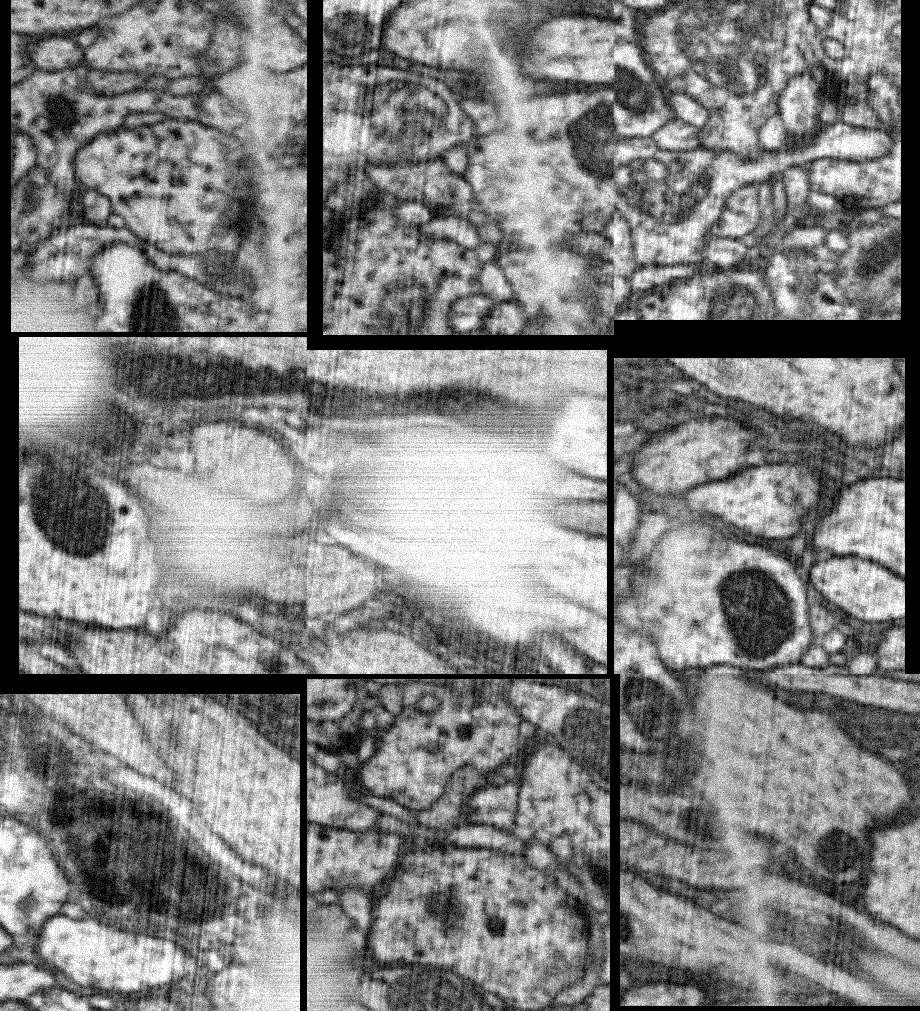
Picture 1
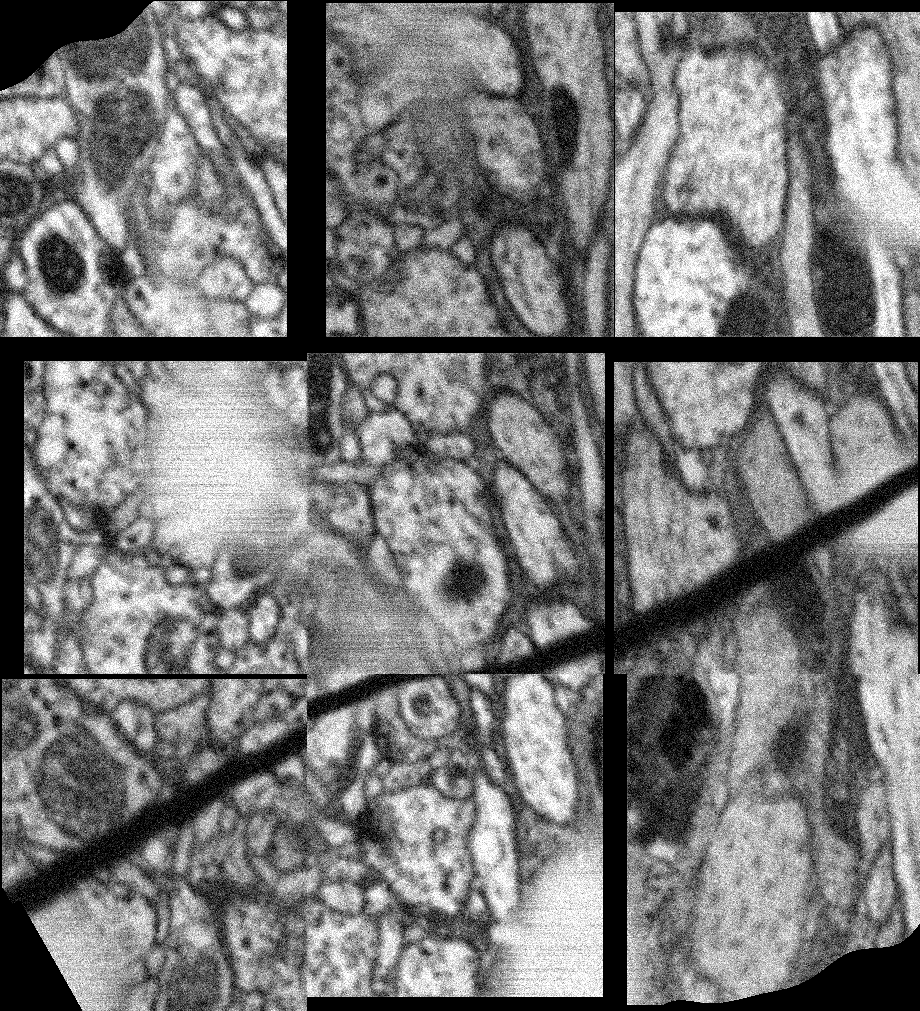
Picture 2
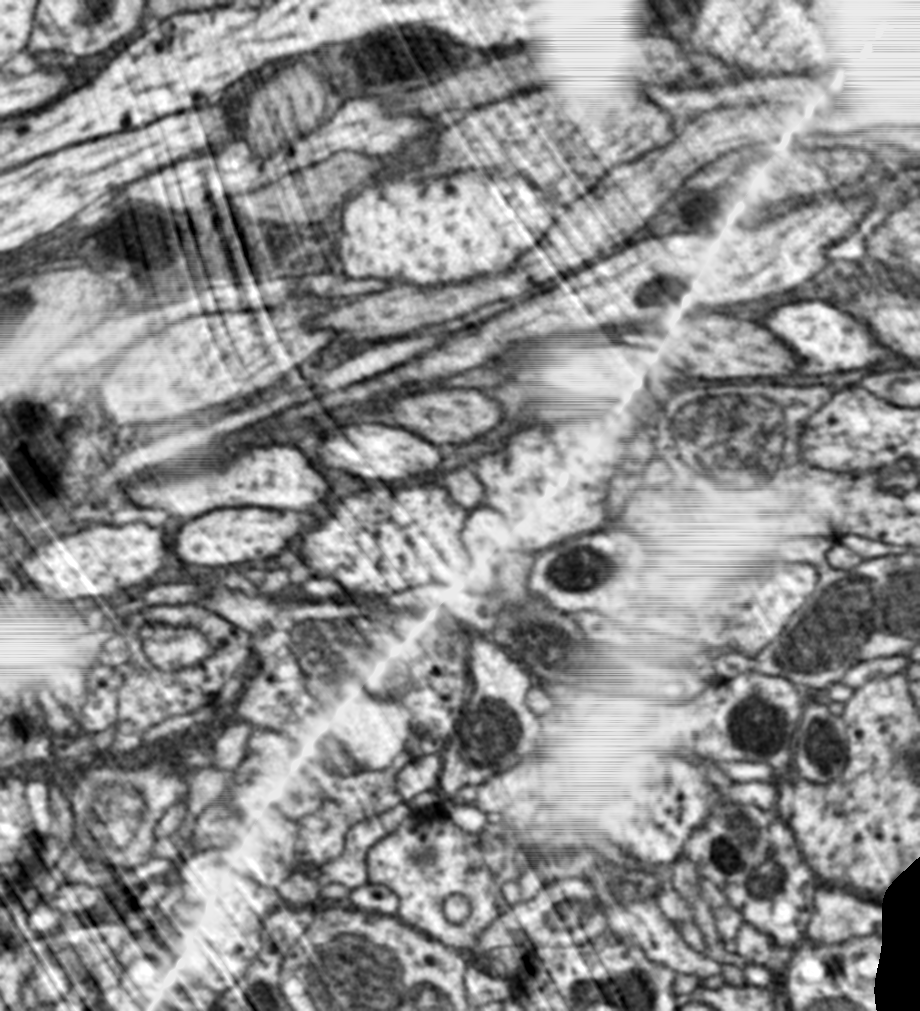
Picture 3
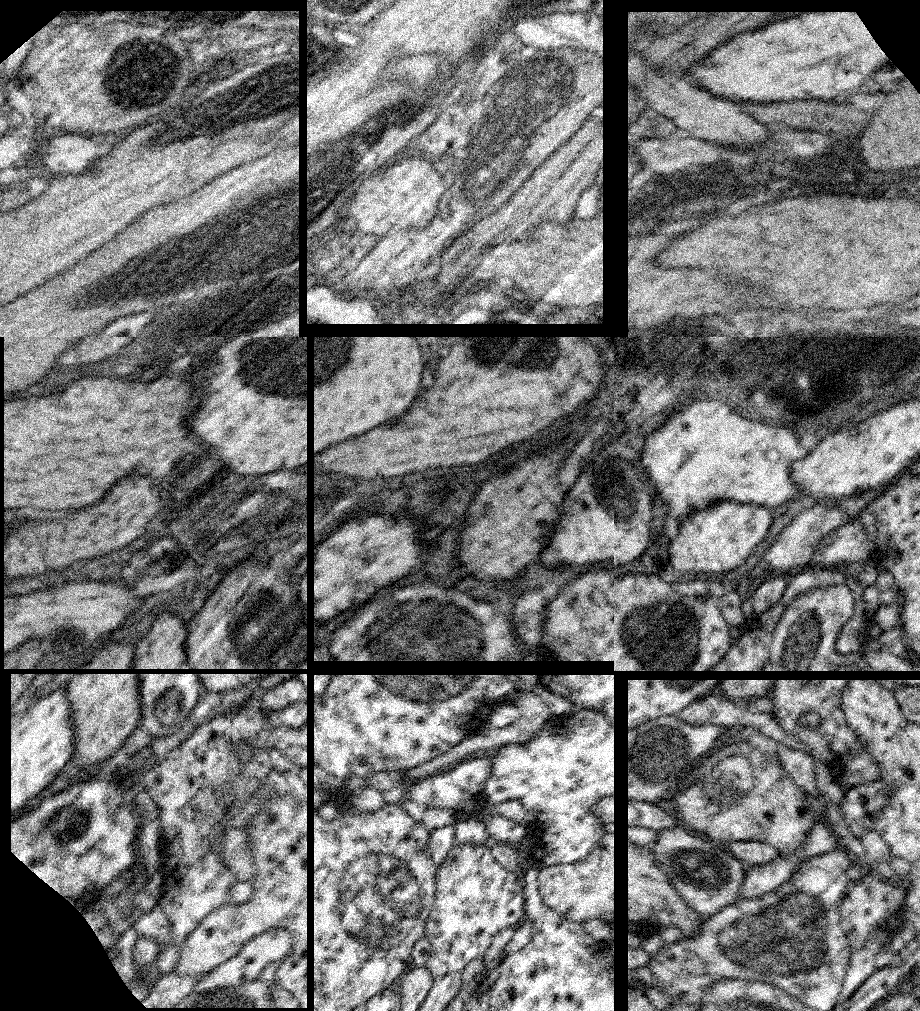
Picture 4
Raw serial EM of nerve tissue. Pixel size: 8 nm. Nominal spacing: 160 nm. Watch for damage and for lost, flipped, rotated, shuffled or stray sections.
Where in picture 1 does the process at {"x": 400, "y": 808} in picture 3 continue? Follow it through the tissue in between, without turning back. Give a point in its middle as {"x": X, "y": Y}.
{"x": 741, "y": 216}

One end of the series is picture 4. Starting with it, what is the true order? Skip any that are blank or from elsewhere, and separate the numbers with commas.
4, 1, 2, 3

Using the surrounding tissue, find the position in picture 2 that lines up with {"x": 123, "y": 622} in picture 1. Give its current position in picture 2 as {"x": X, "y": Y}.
{"x": 685, "y": 421}

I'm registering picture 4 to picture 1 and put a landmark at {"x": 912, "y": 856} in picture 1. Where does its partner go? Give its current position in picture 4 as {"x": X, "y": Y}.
{"x": 256, "y": 422}

